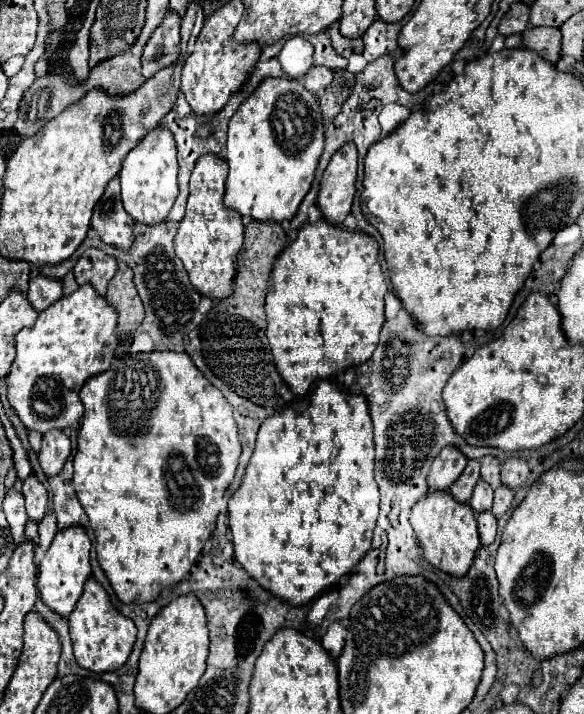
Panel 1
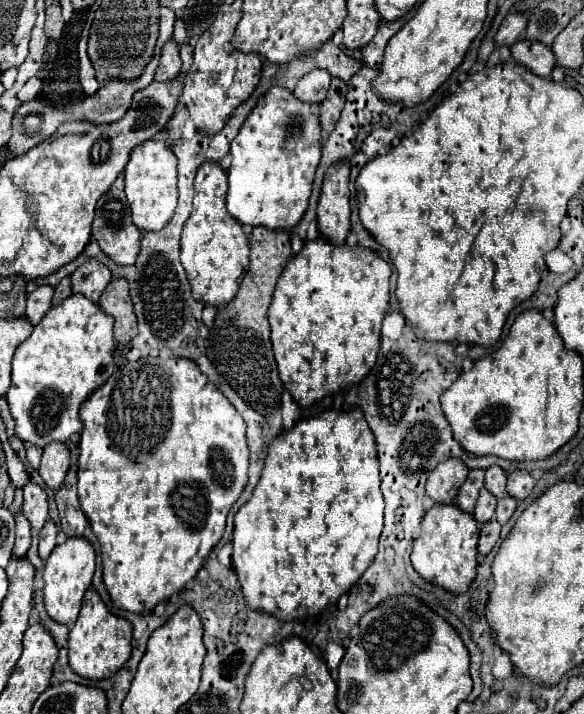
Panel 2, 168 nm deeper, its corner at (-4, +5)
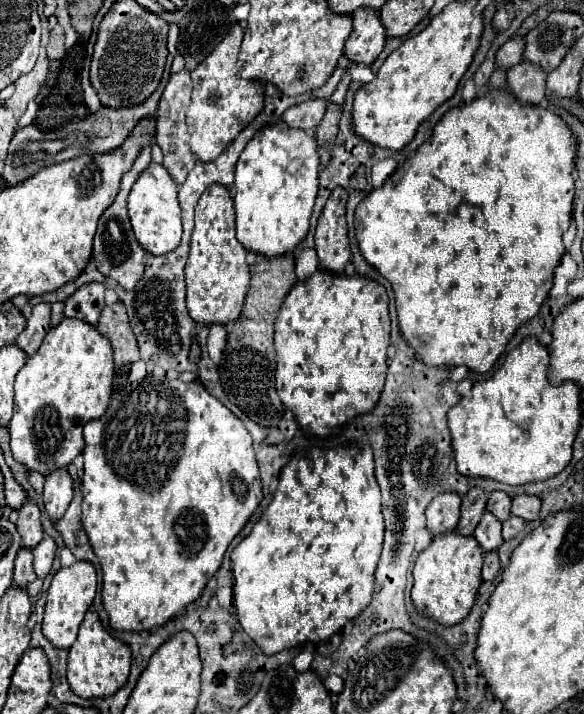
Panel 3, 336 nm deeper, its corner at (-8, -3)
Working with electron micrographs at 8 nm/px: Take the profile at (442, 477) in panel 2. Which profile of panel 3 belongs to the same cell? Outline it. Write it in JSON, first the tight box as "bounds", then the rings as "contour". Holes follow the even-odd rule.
{"bounds":[426,493,462,537],"contour":[[[440,493],[426,507],[426,529],[438,537],[450,533],[458,525],[462,497],[456,493]]]}

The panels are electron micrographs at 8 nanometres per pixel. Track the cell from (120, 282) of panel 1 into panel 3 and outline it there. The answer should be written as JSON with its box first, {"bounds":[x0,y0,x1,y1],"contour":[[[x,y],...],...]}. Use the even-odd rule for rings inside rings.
{"bounds":[96,303,140,365],"contour":[[[114,303],[110,307],[104,307],[96,329],[100,335],[104,335],[110,341],[116,365],[134,363],[140,359],[136,337],[130,329],[128,315],[126,315],[126,309],[122,303]]]}

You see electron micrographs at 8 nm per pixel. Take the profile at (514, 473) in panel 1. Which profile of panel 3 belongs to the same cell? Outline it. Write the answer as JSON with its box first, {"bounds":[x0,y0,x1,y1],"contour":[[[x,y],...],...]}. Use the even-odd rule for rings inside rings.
{"bounds":[512,495,540,521],"contour":[[[518,495],[512,499],[512,515],[524,519],[524,521],[534,521],[538,519],[540,513],[540,499],[534,495]]]}

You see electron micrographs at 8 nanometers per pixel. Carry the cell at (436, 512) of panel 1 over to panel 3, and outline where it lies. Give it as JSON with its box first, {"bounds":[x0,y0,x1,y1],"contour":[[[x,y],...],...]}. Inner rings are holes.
{"bounds":[412,531,484,625],"contour":[[[456,531],[442,537],[434,537],[432,545],[418,555],[414,565],[414,587],[412,587],[414,609],[440,625],[460,623],[470,613],[476,601],[478,587],[482,583],[480,575],[482,557],[484,551],[474,537],[464,537]]]}

